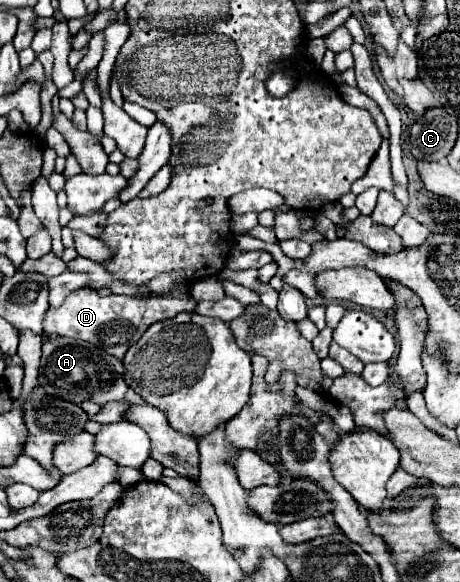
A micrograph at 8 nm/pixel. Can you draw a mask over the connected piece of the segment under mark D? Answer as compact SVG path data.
M92 289L72 291L58 309L48 309L44 317L44 335L60 335L88 341L116 359L122 359L130 345L134 345L142 333L156 321L164 321L182 311L192 311L194 299L180 297L128 297L128 295L108 295L100 297Z

